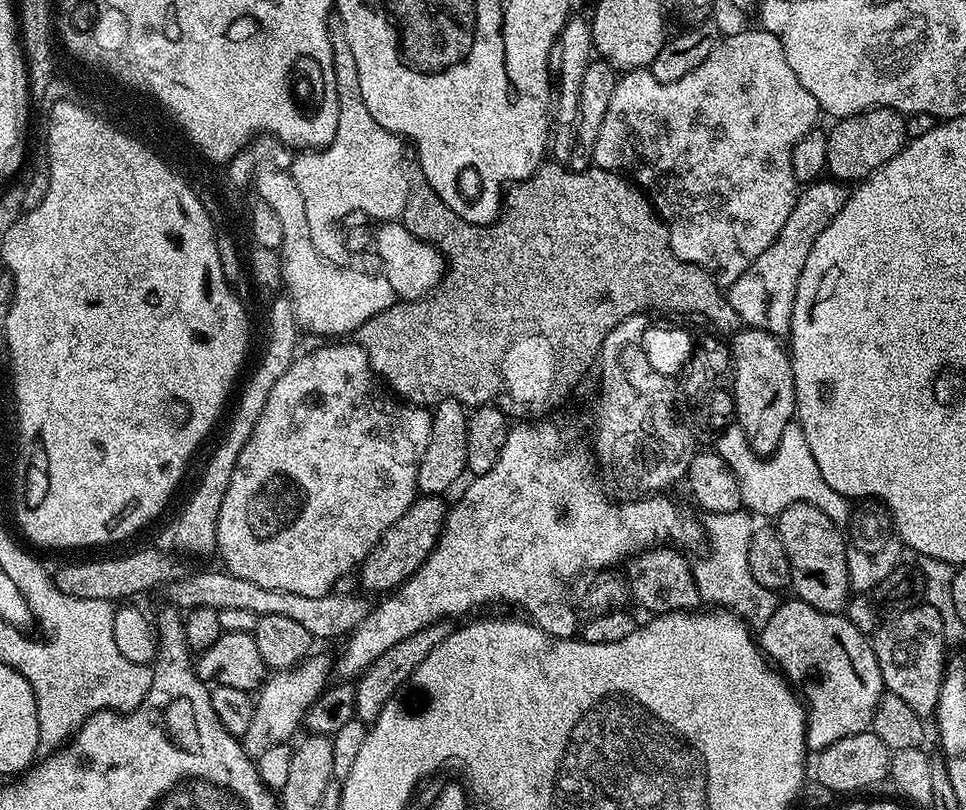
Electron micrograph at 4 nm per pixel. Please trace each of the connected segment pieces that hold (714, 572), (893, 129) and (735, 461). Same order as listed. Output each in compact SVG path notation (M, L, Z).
M741 510L730 514L710 512L703 519L702 536L706 544L708 540L708 553L700 561L695 561L692 569L701 601L705 605L716 604L708 606L734 613L749 629L764 628L770 614L774 614L778 596L777 593L768 592L766 586L758 586L758 582L754 582L754 574L750 574L748 547L754 527L753 517Z
M871 108L869 112L859 112L837 119L833 123L836 125L827 129L827 175L841 182L859 182L866 179L871 172L881 168L904 147L904 122L905 117L890 108Z
M793 422L782 430L782 440L775 450L766 457L759 457L748 446L748 440L738 426L729 426L715 437L714 451L734 470L740 487L740 503L749 513L757 517L775 518L791 504L806 502L810 506L818 506L826 518L830 518L838 526L847 525L854 511L848 497L830 490L822 478L822 470L818 470L818 462L810 454L810 446L806 446L806 434L798 422Z

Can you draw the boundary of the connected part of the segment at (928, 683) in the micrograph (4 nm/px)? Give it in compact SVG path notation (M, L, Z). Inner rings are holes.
M917 602L887 618L889 620L878 625L876 633L871 633L870 636L885 689L898 694L898 698L902 698L902 702L906 702L906 706L910 706L914 714L931 717L938 706L938 694L942 690L942 678L946 667L942 615L934 610L934 606Z

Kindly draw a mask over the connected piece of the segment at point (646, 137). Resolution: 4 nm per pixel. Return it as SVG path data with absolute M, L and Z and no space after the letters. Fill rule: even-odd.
M753 26L749 32L736 32L733 36L727 36L716 41L714 50L710 50L710 58L706 58L702 66L690 70L686 78L678 78L678 82L663 84L648 70L623 73L614 86L606 118L602 122L602 130L598 130L598 142L594 142L592 147L592 164L595 167L631 178L652 201L652 207L668 225L670 246L676 257L706 270L721 286L733 284L752 265L754 258L758 258L758 254L762 254L762 250L766 250L766 246L770 246L770 242L778 238L778 230L782 230L786 218L790 218L790 210L794 210L798 195L794 170L790 166L790 154L794 154L798 138L802 138L802 134L806 134L811 128L817 127L816 116L821 115L818 102L814 102L814 94L810 94L810 90L806 90L802 82L798 82L794 70L790 70L790 62L786 62L782 42L778 42L776 35Z

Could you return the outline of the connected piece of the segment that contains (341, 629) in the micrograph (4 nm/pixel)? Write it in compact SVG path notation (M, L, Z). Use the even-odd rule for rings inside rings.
M227 570L220 572L196 572L185 575L162 588L162 593L169 605L181 610L194 608L213 608L222 610L250 610L255 616L279 614L291 618L311 634L313 641L336 640L347 637L368 616L370 604L363 600L363 595L343 596L328 592L325 596L306 598L306 594L290 594L282 590L266 590L266 586L257 586L255 582L246 582ZM340 636L340 637L339 637Z

